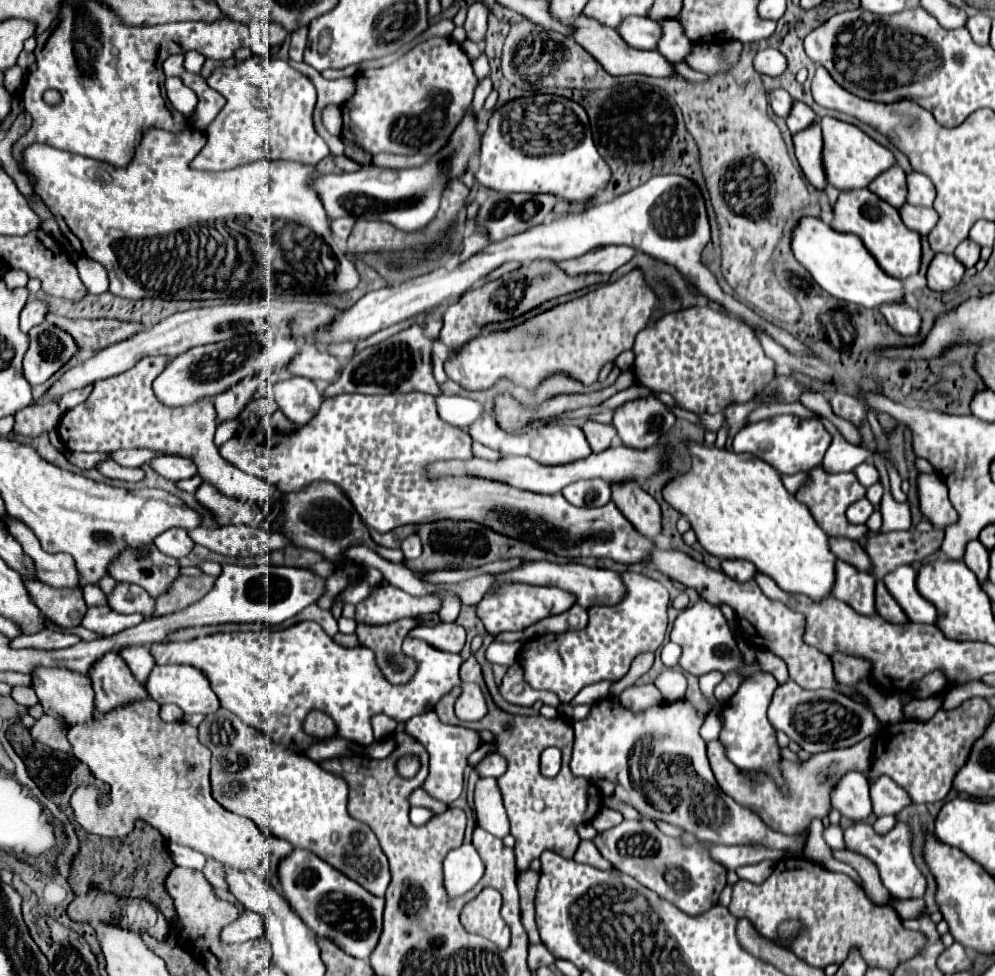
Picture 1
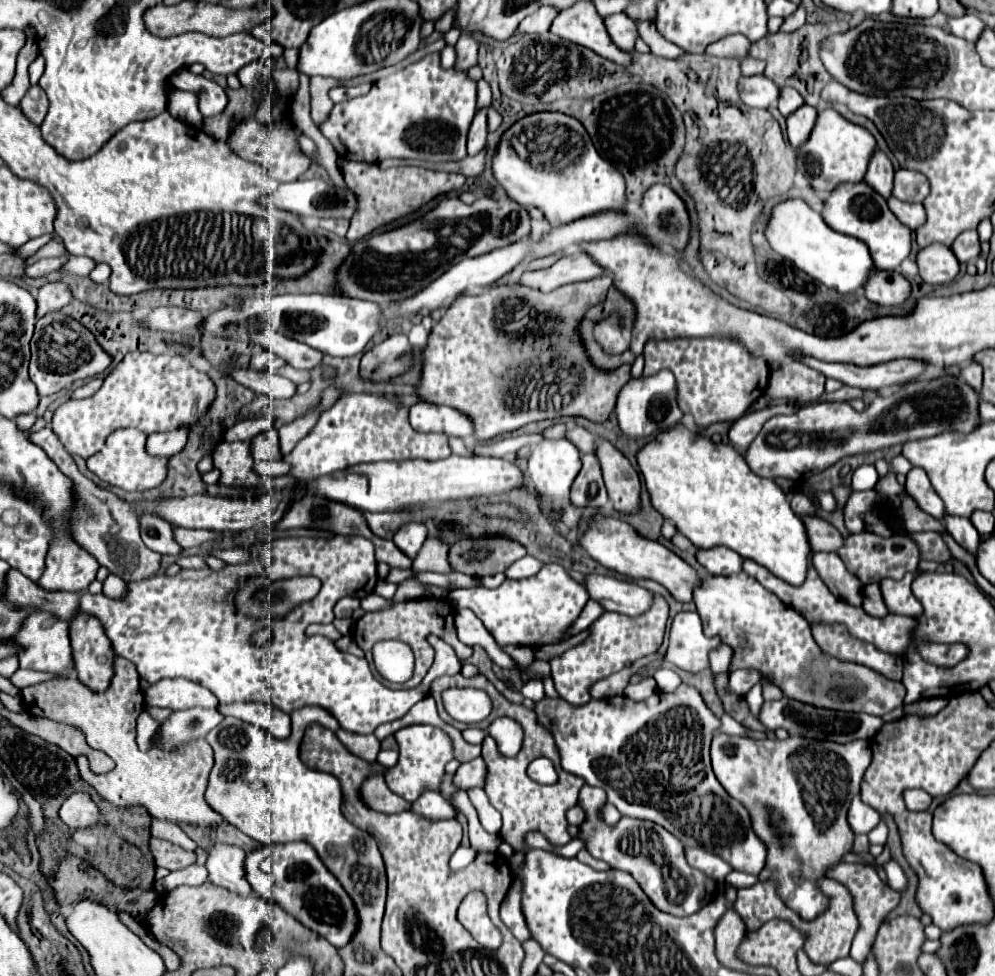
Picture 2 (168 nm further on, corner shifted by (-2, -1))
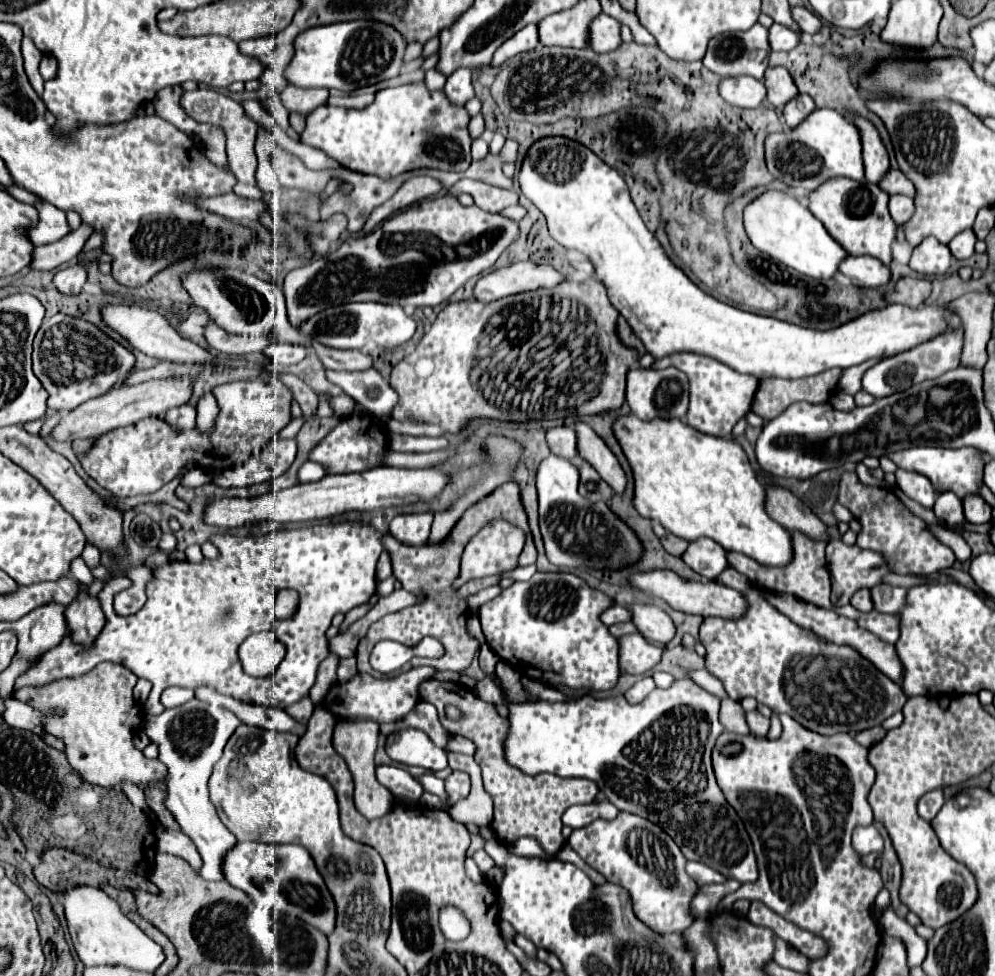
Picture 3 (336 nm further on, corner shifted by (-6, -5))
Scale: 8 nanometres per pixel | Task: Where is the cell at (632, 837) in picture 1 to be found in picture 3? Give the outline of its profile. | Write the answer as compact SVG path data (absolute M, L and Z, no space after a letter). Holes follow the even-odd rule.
M619 811L613 821L597 819L587 827L575 829L569 845L609 883L627 887L633 897L633 913L659 935L681 933L693 923L689 903L697 893L697 883L685 873L687 859L659 825L639 815Z

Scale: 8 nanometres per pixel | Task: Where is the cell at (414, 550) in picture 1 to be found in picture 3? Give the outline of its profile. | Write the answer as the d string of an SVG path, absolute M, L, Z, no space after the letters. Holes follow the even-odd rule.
M413 513L397 515L389 523L389 533L405 545L423 545L429 539L429 529L433 523L433 513Z

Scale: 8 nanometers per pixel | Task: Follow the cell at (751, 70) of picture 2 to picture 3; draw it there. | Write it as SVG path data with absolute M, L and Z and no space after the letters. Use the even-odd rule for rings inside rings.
M755 23L749 31L735 31L735 33L721 33L709 41L707 53L703 57L703 65L721 75L721 77L737 77L749 75L755 79L763 79L767 61L769 61L769 43L767 43L767 29L761 23Z

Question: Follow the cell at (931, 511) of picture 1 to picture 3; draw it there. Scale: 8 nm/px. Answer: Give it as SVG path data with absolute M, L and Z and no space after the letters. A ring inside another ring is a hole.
M897 469L895 471L895 479L897 479L897 487L913 501L921 503L923 507L931 509L933 501L935 501L935 489L931 485L931 481L925 475L919 473L911 473L911 471L903 471Z

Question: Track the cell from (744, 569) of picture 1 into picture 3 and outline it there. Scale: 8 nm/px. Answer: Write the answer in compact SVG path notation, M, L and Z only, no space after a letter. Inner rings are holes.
M699 539L697 543L689 543L681 559L705 579L715 579L725 567L729 567L725 559L725 549L717 547L711 539Z

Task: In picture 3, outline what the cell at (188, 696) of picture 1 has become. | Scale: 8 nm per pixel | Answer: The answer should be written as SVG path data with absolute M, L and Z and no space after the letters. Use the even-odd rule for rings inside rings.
M169 687L163 691L161 695L161 703L163 707L179 707L183 703L187 703L189 699L193 699L193 691L185 689L185 687Z

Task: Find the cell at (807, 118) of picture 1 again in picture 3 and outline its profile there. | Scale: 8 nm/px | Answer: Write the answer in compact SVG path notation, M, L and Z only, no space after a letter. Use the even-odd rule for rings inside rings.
M769 67L765 73L765 87L769 87L767 99L773 107L783 107L799 93L785 67Z

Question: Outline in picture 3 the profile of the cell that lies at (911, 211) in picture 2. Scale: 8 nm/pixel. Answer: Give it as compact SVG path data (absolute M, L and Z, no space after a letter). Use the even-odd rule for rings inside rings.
M907 195L889 197L889 213L899 227L903 227L909 221L909 217L913 215L913 209L915 209L915 205L913 205L911 197L907 197Z

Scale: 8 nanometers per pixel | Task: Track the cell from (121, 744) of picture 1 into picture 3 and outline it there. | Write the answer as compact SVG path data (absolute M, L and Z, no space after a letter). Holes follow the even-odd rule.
M99 663L93 671L73 677L57 679L45 687L23 687L15 689L13 697L25 701L41 711L65 709L63 717L47 717L45 727L51 735L65 743L65 755L71 767L89 783L101 787L117 787L117 781L127 779L135 785L165 781L167 769L161 761L147 759L133 747L133 735L141 727L139 707L133 699L133 687L137 677L119 663Z

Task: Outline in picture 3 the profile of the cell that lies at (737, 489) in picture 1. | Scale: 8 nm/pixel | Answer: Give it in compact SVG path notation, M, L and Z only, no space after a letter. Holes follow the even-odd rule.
M633 413L617 417L613 421L613 433L633 471L633 505L641 517L659 521L669 533L687 541L709 537L725 551L745 553L763 565L779 567L791 561L791 535L765 513L763 485L757 481L749 459L737 441L705 435L679 419L653 419L647 423L633 417Z

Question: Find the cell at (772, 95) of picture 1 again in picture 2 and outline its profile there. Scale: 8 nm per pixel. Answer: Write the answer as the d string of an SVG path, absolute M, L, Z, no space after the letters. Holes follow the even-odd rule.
M753 75L739 81L739 93L745 105L767 109L771 105L777 105L781 89L765 75Z

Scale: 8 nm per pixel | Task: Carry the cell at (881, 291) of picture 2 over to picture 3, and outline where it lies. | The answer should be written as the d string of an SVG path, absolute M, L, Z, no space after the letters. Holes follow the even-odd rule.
M849 255L841 261L839 273L857 287L879 287L889 281L889 269L873 257Z

